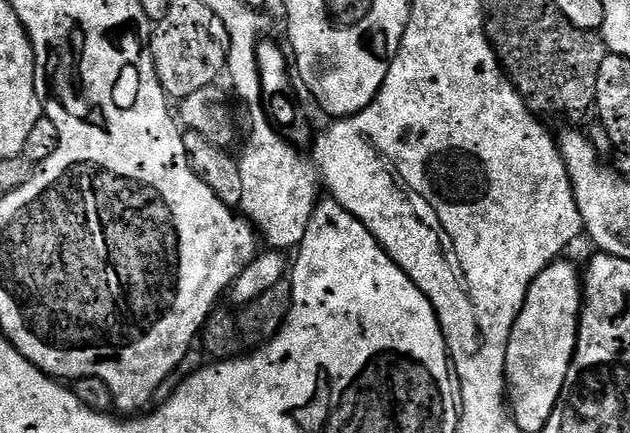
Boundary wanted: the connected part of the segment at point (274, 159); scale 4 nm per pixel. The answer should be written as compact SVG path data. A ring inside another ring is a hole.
M259 109L251 115L255 124L251 127L251 136L247 139L247 148L238 156L241 169L241 201L239 207L256 232L267 242L268 248L280 253L290 252L298 248L305 237L305 229L309 229L309 221L315 212L317 194L315 195L315 171L298 155L296 148L269 122L266 110Z

